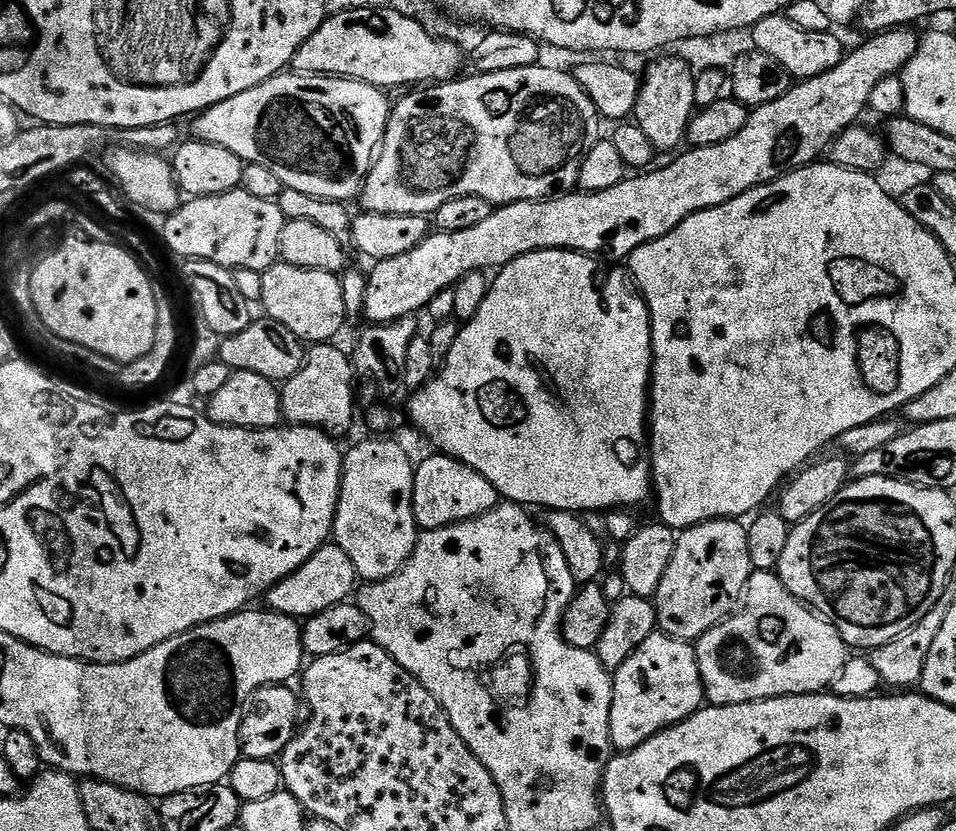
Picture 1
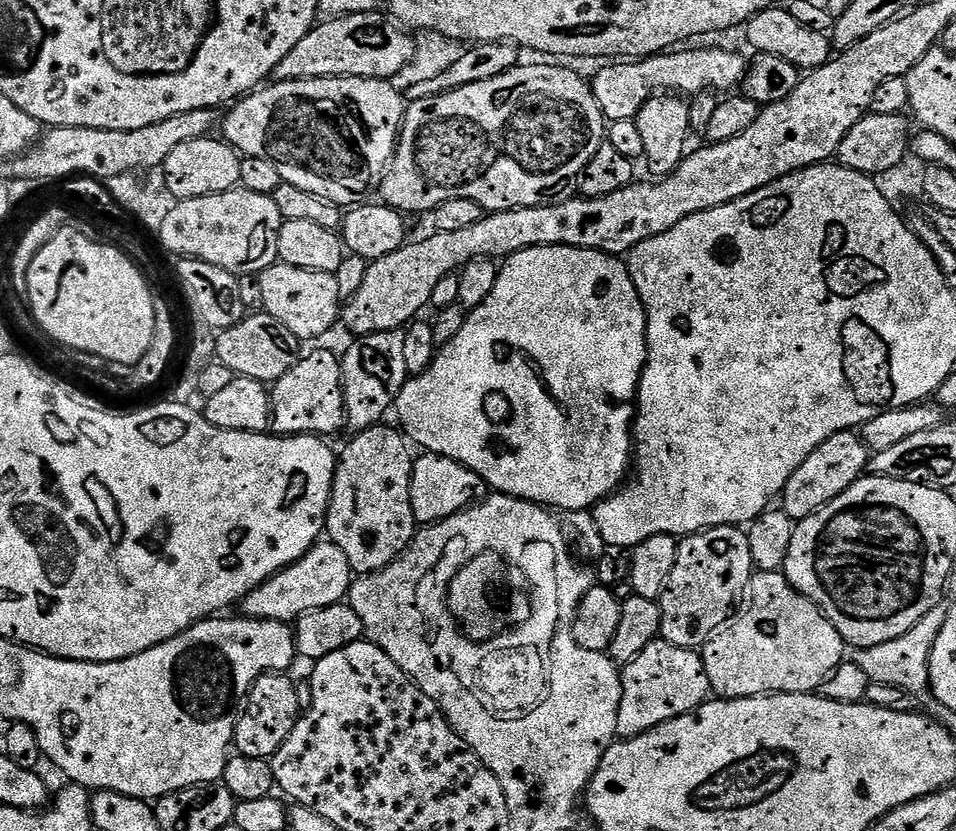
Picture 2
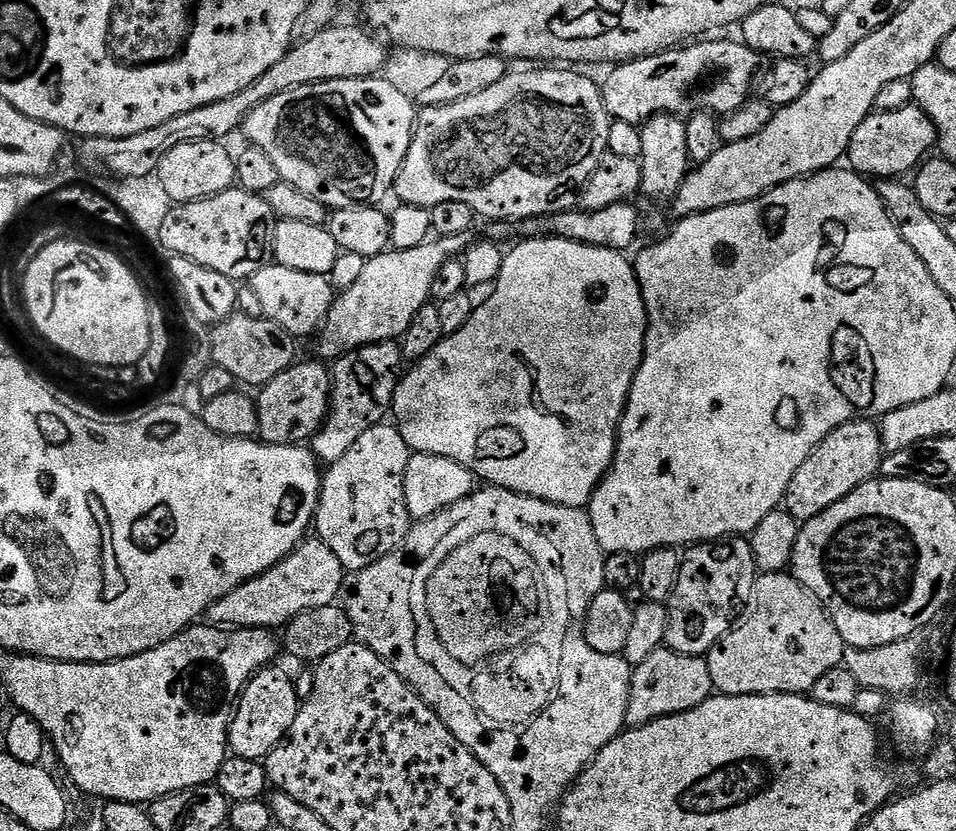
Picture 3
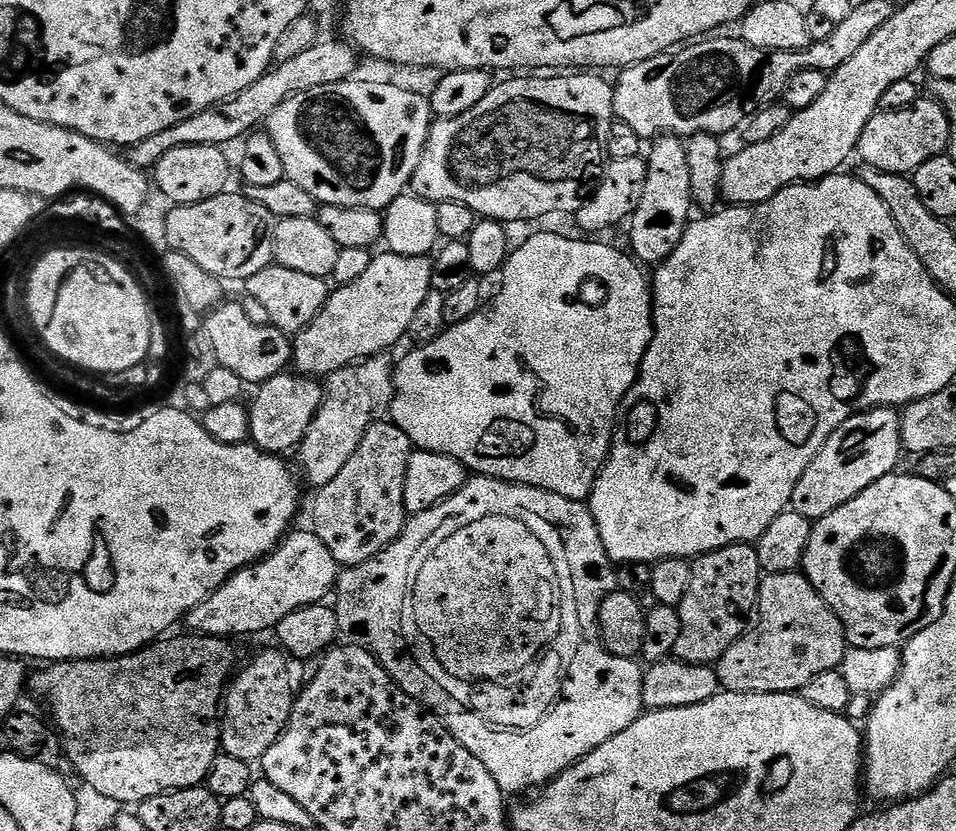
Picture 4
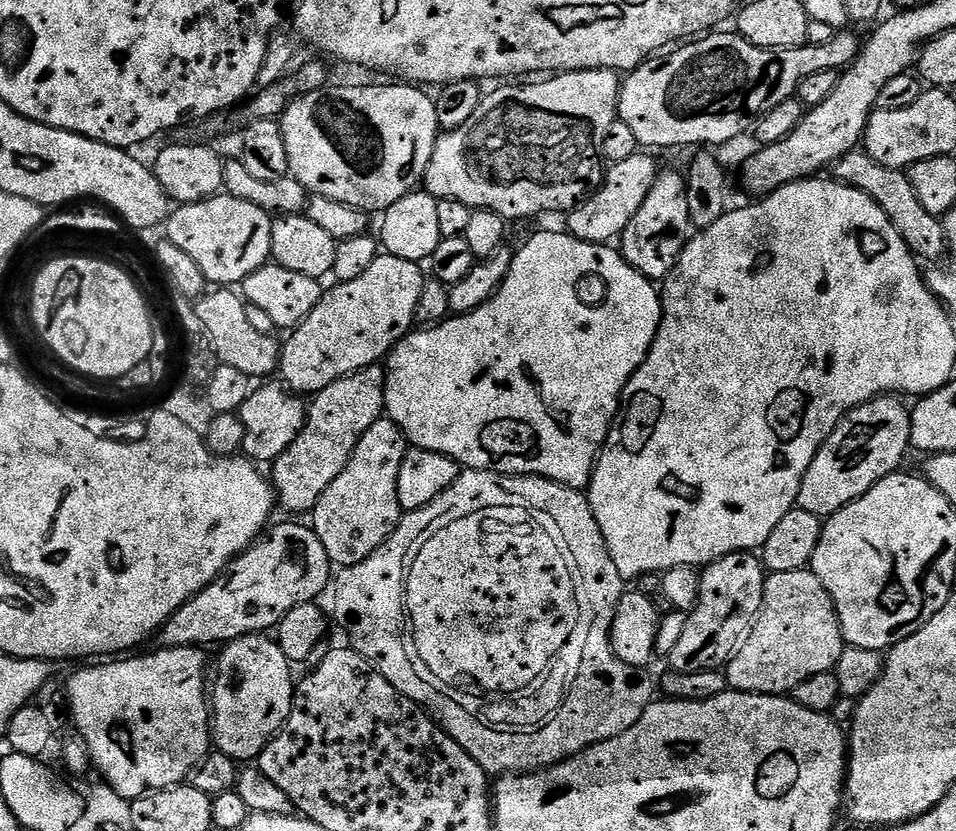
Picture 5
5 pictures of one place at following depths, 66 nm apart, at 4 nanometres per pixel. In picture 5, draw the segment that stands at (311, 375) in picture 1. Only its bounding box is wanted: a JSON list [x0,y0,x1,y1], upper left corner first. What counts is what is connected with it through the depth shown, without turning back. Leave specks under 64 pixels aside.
[238,382,308,462]

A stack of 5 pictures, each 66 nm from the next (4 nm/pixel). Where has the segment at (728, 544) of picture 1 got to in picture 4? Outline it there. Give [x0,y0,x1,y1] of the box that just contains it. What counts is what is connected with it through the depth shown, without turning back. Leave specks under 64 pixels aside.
[674,544,762,666]

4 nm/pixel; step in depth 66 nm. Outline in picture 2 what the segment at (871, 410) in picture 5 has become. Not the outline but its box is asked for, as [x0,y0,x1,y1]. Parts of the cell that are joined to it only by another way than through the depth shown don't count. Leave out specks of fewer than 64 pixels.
[782,431,869,522]

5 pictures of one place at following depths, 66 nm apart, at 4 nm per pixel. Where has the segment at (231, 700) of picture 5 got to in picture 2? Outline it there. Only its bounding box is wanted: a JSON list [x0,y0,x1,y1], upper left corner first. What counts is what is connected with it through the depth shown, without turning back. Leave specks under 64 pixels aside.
[234,672,302,760]

